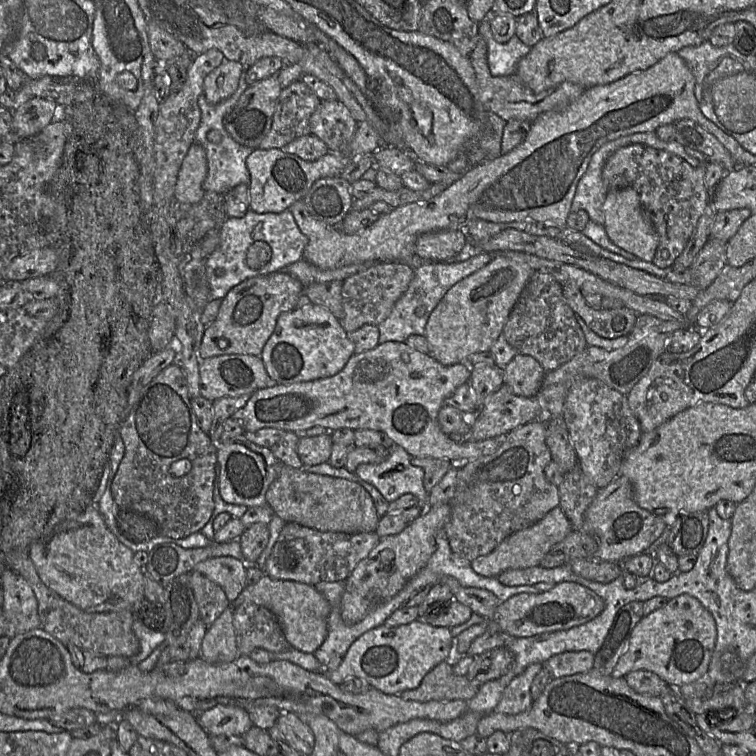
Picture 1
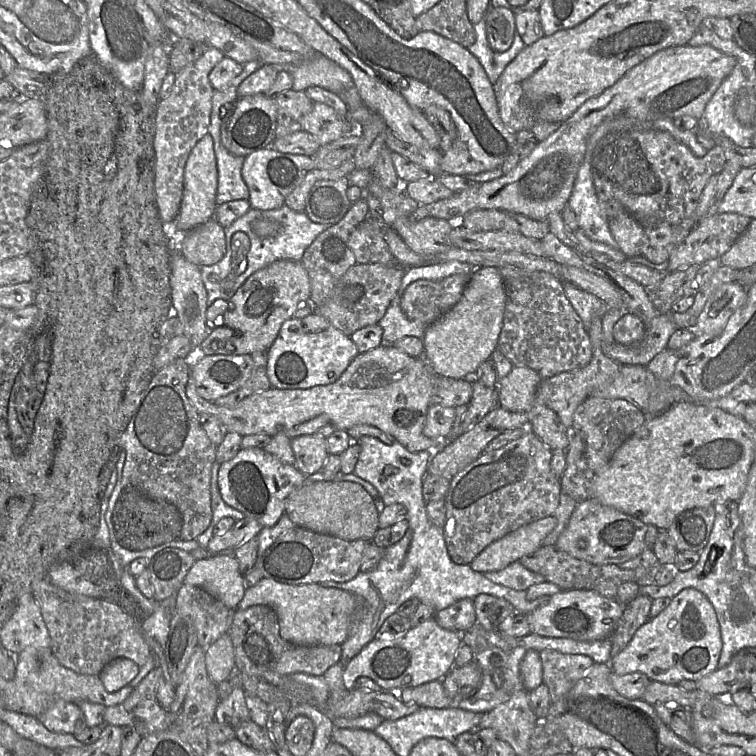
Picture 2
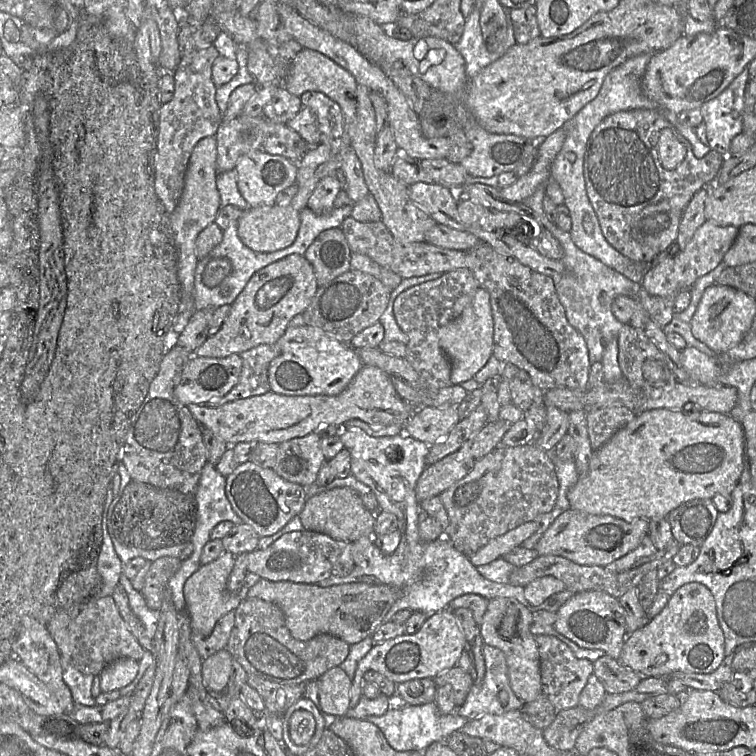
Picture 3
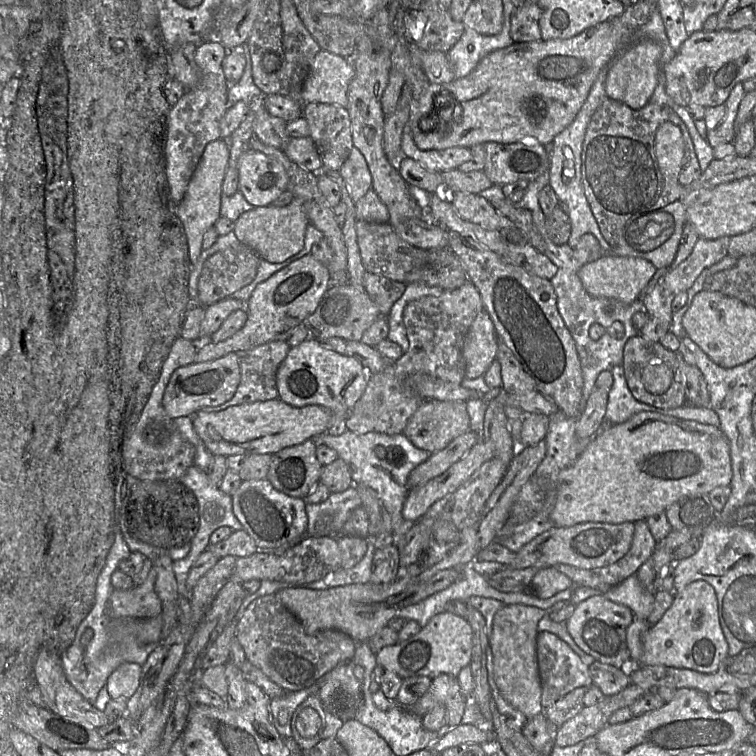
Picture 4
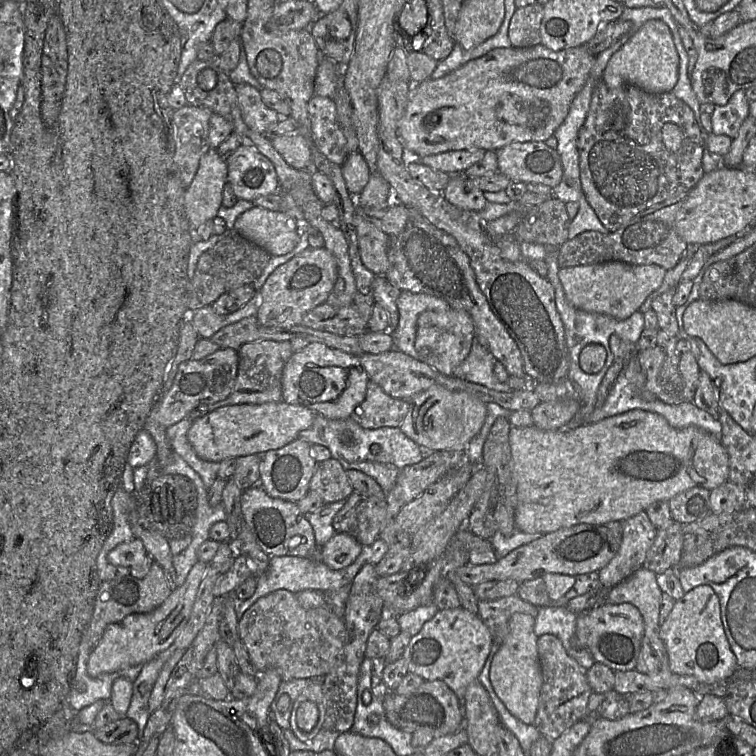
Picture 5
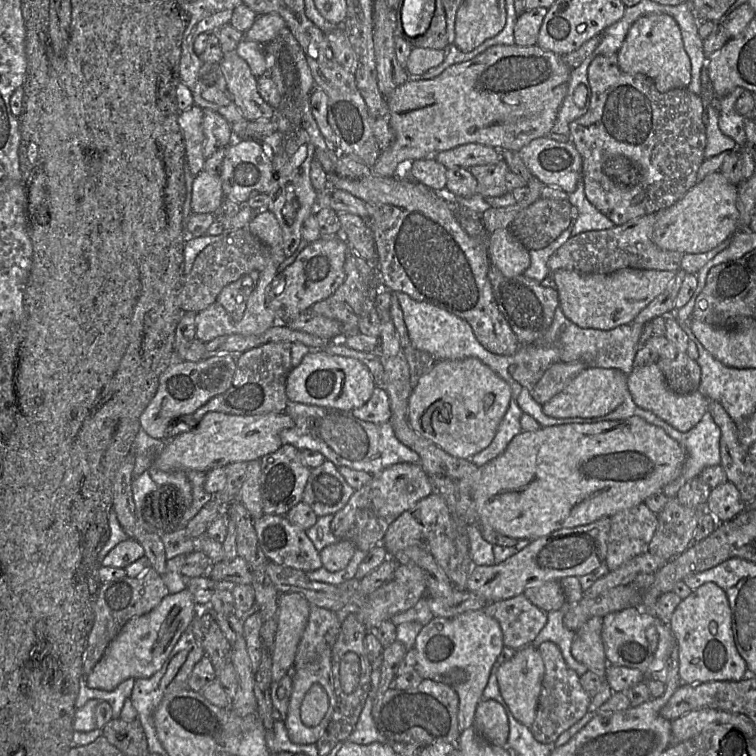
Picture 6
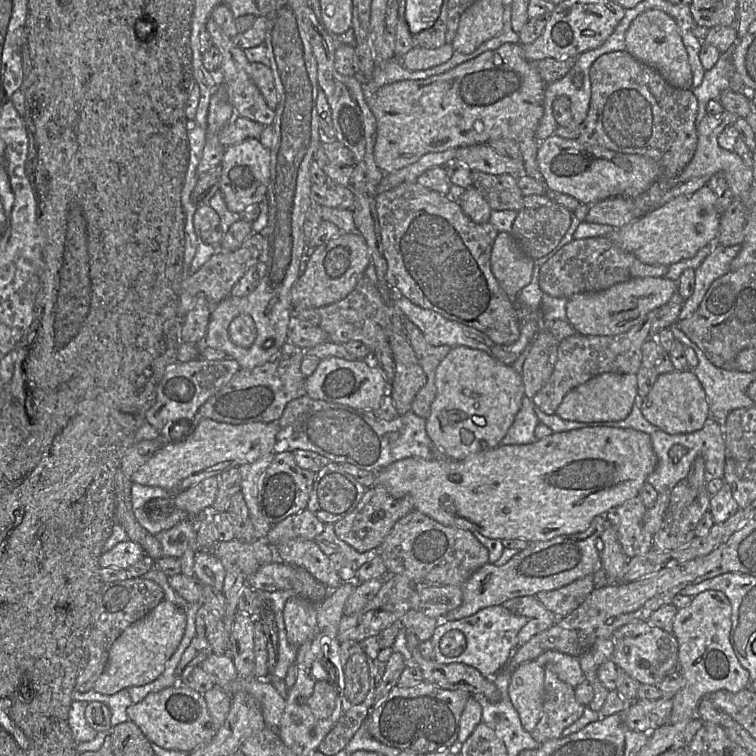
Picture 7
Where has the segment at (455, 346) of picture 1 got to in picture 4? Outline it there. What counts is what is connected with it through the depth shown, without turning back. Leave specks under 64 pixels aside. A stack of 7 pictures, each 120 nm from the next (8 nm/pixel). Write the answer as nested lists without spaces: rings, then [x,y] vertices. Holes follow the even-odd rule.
[[[484,308],[474,319],[462,342],[465,378],[482,376],[498,351],[498,335],[489,313]]]

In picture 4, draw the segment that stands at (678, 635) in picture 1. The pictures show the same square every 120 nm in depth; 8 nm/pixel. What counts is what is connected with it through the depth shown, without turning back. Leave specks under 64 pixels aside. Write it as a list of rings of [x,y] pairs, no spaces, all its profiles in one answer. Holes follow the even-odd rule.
[[[698,580],[674,594],[671,607],[646,634],[640,666],[667,666],[704,674],[715,673],[728,658],[728,643],[720,626],[714,588],[706,581]]]

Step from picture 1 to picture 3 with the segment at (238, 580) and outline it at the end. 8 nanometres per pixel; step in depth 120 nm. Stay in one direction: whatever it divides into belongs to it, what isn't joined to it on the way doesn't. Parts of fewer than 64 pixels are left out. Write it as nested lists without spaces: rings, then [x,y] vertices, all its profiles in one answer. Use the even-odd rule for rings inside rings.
[[[224,552],[216,560],[200,565],[200,567],[187,579],[184,585],[186,614],[191,621],[194,631],[209,636],[217,621],[230,611],[235,611],[242,602],[241,594],[233,594],[227,589],[227,581],[234,567],[236,556]]]

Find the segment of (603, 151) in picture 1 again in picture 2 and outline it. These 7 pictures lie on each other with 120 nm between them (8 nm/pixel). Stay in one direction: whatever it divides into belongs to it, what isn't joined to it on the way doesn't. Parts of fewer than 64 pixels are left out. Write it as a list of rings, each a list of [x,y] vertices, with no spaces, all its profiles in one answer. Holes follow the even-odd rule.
[[[587,148],[567,206],[576,214],[579,229],[590,239],[618,248],[609,221],[601,208],[592,179],[591,161],[594,148]]]

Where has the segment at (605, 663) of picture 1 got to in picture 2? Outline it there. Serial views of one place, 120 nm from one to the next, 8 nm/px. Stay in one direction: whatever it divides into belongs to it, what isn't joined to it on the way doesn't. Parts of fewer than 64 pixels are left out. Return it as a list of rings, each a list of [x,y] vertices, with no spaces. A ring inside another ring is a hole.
[[[638,594],[624,606],[623,615],[611,635],[611,658],[619,654],[630,642],[634,633],[649,620],[653,599]]]

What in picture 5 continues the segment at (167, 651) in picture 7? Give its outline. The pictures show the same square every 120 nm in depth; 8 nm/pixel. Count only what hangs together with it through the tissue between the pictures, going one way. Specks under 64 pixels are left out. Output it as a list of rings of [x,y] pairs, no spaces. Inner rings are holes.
[[[197,561],[191,568],[181,587],[174,588],[169,597],[149,613],[131,614],[123,620],[108,625],[97,646],[91,652],[87,673],[96,678],[127,667],[145,664],[174,642],[187,623],[199,585],[207,571],[208,564]]]

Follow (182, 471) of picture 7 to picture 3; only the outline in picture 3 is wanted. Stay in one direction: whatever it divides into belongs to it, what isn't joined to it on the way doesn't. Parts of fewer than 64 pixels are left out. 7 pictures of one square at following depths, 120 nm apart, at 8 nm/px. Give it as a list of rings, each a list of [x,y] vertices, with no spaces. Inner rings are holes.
[[[363,365],[347,387],[337,395],[297,396],[270,390],[218,407],[205,404],[190,404],[188,407],[202,428],[209,428],[229,445],[249,441],[280,444],[319,431],[324,425],[343,427],[350,419],[360,419],[369,425],[405,426],[413,413],[413,407],[399,396],[389,375],[370,365]]]

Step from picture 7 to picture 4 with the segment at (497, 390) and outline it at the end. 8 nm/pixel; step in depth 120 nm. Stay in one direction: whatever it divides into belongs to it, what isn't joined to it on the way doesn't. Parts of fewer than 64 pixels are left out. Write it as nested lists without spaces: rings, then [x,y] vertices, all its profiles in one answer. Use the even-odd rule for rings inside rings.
[[[423,399],[402,433],[415,446],[432,454],[468,430],[466,401]]]

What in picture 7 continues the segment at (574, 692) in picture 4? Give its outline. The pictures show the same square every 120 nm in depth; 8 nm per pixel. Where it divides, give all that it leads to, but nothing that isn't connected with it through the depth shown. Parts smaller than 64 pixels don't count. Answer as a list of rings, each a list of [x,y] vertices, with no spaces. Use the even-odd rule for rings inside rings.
[[[544,667],[544,673],[543,709],[537,726],[530,733],[540,744],[560,738],[563,730],[576,722],[585,709],[575,698],[575,688],[561,681],[549,667]]]

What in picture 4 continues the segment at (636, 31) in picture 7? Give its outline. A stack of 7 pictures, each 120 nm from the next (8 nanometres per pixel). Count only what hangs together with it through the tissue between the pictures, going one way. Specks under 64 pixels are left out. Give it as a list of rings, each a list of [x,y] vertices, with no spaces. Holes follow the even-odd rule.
[[[642,39],[626,49],[622,49],[614,57],[614,63],[608,72],[606,79],[607,96],[624,102],[633,109],[645,106],[659,83],[661,53],[660,45],[652,39]]]

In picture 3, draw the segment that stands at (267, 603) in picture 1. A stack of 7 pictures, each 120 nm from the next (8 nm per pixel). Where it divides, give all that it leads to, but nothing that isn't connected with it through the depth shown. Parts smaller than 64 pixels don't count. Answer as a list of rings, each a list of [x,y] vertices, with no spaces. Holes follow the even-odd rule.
[[[261,578],[246,592],[247,598],[260,598],[278,606],[293,638],[308,641],[319,634],[331,634],[349,645],[356,644],[374,632],[384,622],[392,605],[402,596],[401,589],[390,585],[363,582],[322,588],[317,584],[290,581],[269,581]]]

